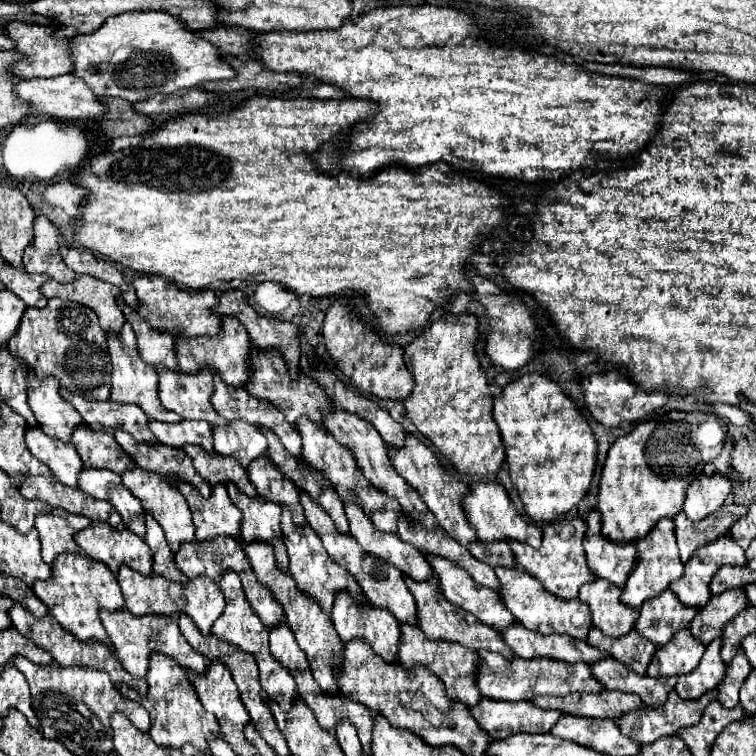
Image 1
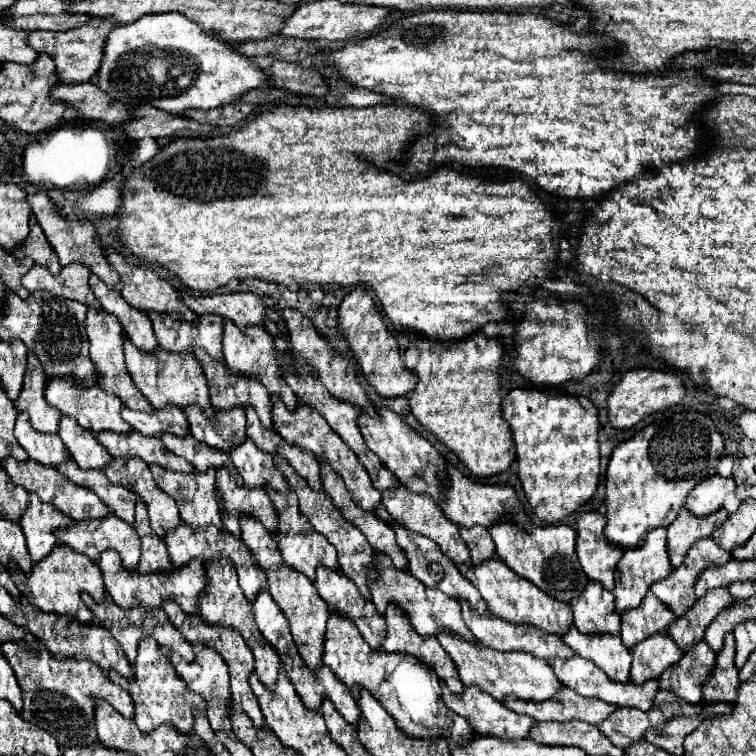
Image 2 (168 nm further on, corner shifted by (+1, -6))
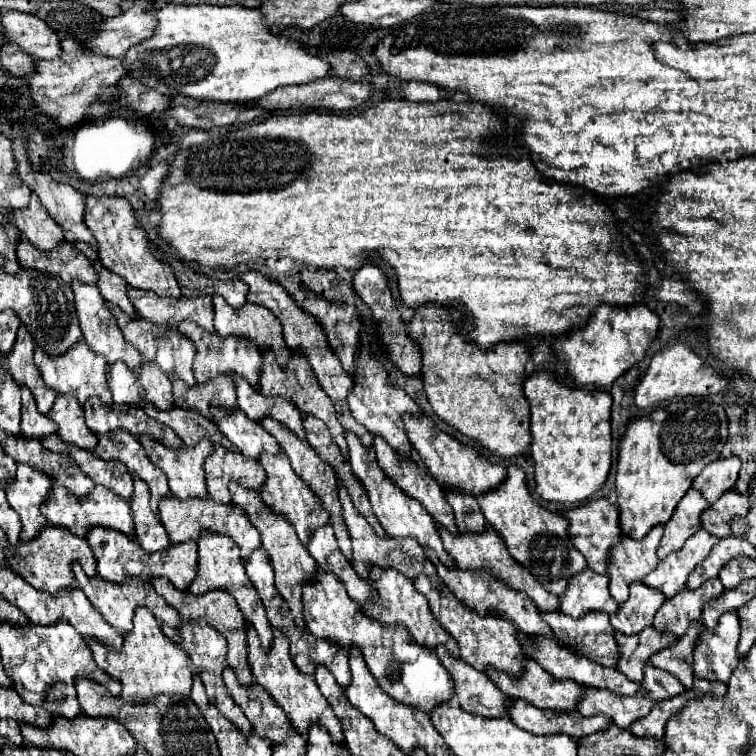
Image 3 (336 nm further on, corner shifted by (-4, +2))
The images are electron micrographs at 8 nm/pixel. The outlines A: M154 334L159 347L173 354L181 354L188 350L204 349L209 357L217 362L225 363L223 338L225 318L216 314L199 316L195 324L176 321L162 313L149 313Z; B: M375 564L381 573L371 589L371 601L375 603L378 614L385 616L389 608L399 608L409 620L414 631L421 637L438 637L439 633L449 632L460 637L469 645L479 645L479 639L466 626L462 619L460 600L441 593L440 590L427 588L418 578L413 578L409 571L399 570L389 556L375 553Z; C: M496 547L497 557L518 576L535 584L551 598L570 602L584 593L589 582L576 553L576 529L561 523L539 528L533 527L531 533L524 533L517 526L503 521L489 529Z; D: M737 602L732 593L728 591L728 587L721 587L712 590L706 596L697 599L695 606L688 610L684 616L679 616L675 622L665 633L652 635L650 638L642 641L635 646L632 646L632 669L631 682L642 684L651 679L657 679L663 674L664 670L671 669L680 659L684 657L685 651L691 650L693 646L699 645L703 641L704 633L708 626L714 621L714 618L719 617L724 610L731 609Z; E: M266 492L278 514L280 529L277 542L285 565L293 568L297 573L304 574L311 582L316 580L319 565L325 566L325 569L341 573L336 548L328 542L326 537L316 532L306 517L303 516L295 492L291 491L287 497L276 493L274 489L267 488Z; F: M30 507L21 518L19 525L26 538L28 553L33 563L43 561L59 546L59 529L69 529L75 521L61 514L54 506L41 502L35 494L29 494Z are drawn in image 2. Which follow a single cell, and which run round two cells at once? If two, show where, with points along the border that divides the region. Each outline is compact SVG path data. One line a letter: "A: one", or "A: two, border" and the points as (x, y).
A: one
B: one
C: one
D: two, border (664, 633), (675, 642), (685, 650)
E: one
F: one

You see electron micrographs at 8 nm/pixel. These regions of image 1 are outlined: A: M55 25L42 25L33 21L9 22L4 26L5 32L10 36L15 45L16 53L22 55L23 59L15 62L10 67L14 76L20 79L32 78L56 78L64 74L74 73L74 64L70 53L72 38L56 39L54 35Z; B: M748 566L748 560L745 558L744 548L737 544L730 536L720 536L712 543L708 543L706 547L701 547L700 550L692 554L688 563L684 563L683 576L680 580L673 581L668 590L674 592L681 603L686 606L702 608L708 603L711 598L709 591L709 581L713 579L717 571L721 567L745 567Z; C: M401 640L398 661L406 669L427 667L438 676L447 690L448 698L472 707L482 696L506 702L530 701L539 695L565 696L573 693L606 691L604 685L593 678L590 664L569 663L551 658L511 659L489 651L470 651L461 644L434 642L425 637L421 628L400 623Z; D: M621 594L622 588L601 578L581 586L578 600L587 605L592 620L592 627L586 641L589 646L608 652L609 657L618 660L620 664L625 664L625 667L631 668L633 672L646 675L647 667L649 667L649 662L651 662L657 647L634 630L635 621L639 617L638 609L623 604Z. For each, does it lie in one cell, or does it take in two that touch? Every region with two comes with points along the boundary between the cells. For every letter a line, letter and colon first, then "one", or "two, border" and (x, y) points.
A: one
B: one
C: two, border (477, 651), (474, 680), (478, 691), (482, 695)
D: two, border (592, 627), (597, 627), (613, 637), (618, 637), (631, 629), (633, 630)

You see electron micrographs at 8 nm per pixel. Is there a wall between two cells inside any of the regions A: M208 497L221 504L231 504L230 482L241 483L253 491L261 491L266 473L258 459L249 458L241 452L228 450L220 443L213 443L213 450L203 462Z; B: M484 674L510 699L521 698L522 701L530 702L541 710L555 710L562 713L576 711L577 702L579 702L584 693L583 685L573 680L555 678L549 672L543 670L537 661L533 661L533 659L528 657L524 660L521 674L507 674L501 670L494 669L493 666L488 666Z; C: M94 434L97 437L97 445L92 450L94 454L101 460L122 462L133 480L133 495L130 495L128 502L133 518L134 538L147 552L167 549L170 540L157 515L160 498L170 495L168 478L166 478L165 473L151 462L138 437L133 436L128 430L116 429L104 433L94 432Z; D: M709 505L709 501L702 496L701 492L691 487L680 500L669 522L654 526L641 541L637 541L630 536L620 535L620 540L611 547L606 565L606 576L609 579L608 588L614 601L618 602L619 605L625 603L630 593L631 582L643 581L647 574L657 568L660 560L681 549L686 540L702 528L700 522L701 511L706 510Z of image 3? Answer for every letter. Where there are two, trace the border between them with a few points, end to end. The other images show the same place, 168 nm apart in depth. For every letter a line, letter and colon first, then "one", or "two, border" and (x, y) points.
A: one
B: one
C: two, border (129, 471), (135, 472), (148, 487), (149, 506), (156, 514)
D: two, border (664, 525), (663, 533), (655, 552), (659, 560)

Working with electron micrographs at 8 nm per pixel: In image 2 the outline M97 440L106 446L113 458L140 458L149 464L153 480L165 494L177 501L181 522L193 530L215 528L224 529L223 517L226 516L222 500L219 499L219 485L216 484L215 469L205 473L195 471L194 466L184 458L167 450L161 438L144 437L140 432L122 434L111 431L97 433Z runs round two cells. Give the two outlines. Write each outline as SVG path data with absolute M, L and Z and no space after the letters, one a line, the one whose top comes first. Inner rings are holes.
M104 431L97 433L97 440L108 448L113 458L140 458L149 465L161 466L166 470L195 473L194 466L167 450L161 438L144 437L137 431L131 434Z
M149 465L153 480L165 494L172 496L177 501L181 522L193 530L215 528L224 529L223 517L226 516L222 500L219 499L219 485L216 484L215 469L209 469L205 473L195 471L192 474L183 474L161 468L157 465Z

